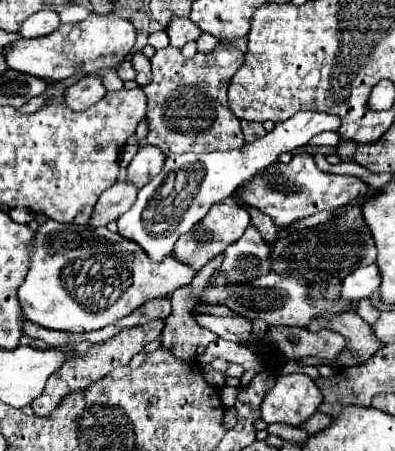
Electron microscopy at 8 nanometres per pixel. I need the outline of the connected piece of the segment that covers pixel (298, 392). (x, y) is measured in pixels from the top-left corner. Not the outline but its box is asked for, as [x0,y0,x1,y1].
[262,374,322,424]

